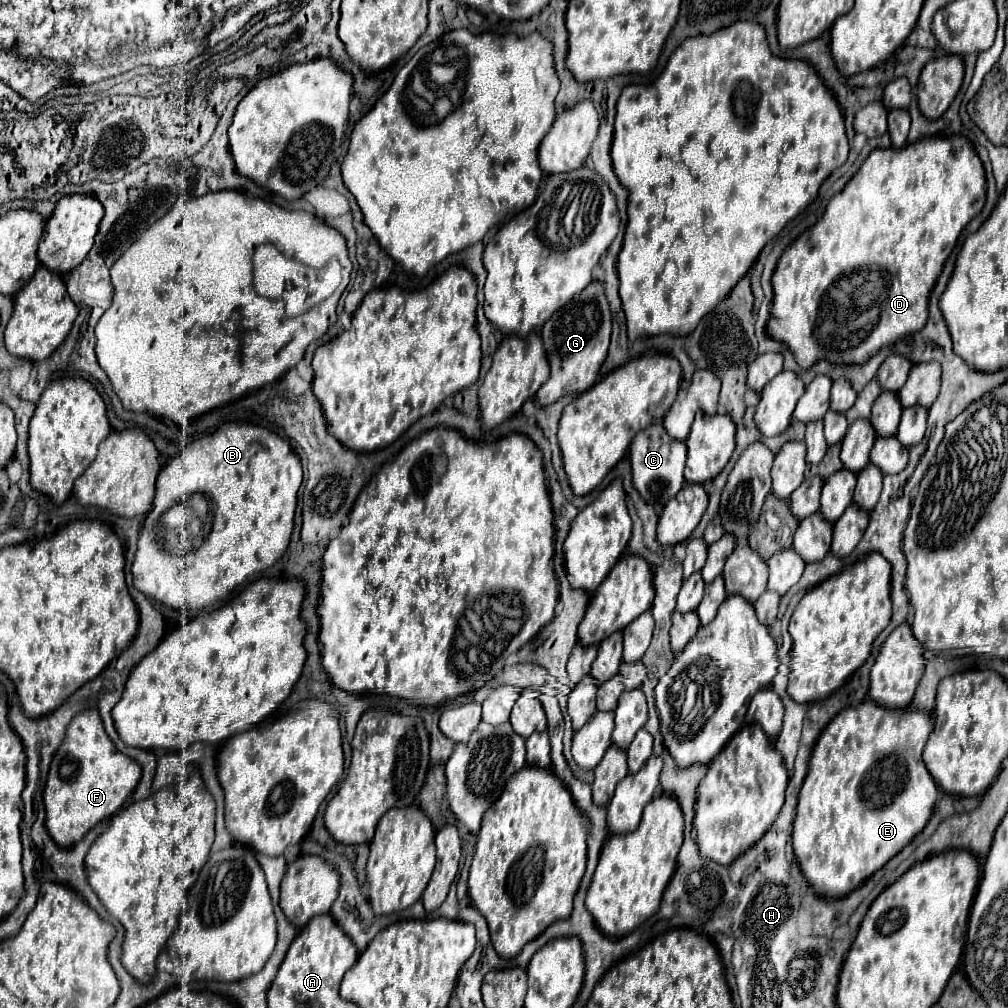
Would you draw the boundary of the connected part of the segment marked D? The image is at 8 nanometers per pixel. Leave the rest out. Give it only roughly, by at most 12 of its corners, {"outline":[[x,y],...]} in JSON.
{"outline":[[964,136],[872,150],[780,256],[806,370],[924,328],[986,178]]}

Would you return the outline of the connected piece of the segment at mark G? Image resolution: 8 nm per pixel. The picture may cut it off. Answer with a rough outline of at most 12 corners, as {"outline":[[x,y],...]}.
{"outline":[[600,282],[544,324],[540,406],[594,386],[612,316]]}

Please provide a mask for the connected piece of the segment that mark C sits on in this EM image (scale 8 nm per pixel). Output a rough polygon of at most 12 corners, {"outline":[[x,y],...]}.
{"outline":[[660,422],[630,444],[632,482],[662,512],[684,484],[686,444]]}

